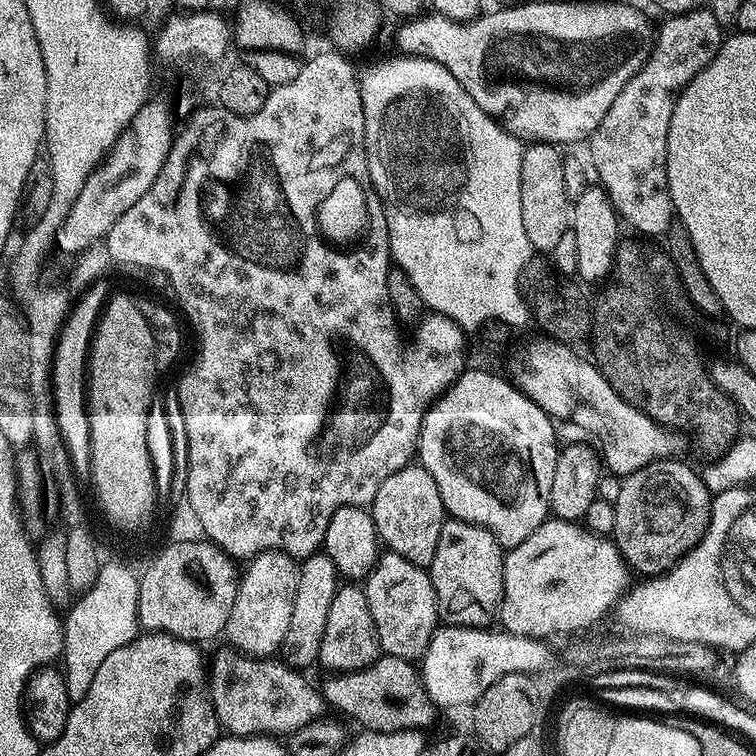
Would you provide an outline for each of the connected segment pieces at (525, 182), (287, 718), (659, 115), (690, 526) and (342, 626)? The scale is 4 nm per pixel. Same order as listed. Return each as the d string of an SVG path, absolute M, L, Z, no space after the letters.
M532 142L522 154L520 171L520 201L522 202L522 226L530 246L540 254L550 254L562 239L562 234L570 231L570 197L562 174L564 156L554 144Z
M231 647L211 657L208 694L221 729L230 736L251 738L267 734L287 737L290 732L321 719L325 715L324 693L307 680L303 671L288 667L276 658L251 658Z
M704 6L693 12L669 15L665 20L668 21L661 28L659 25L655 33L650 58L622 86L610 110L606 110L606 118L602 118L586 144L592 155L591 171L595 179L600 179L599 187L610 198L617 217L644 238L663 237L674 219L668 185L668 135L676 100L681 90L718 54L726 39L718 18Z
M677 458L656 460L642 470L623 477L620 489L614 495L614 530L611 539L633 573L641 572L641 577L651 578L669 572L708 533L708 523L712 517L713 493L704 484L704 477L688 464Z
M352 582L337 587L334 602L330 602L330 615L326 617L326 630L322 634L319 667L329 668L332 674L357 672L370 667L381 654L380 639L363 587Z

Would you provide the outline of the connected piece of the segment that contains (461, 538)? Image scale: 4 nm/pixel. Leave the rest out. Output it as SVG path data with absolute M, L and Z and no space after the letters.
M451 518L445 519L442 526L442 534L438 534L438 550L434 550L434 562L430 566L432 585L436 591L436 611L439 619L445 625L457 624L460 628L488 628L491 625L491 620L495 621L497 619L500 603L504 600L504 553L505 549L501 548L498 541L494 538L494 534L487 532L482 526Z

